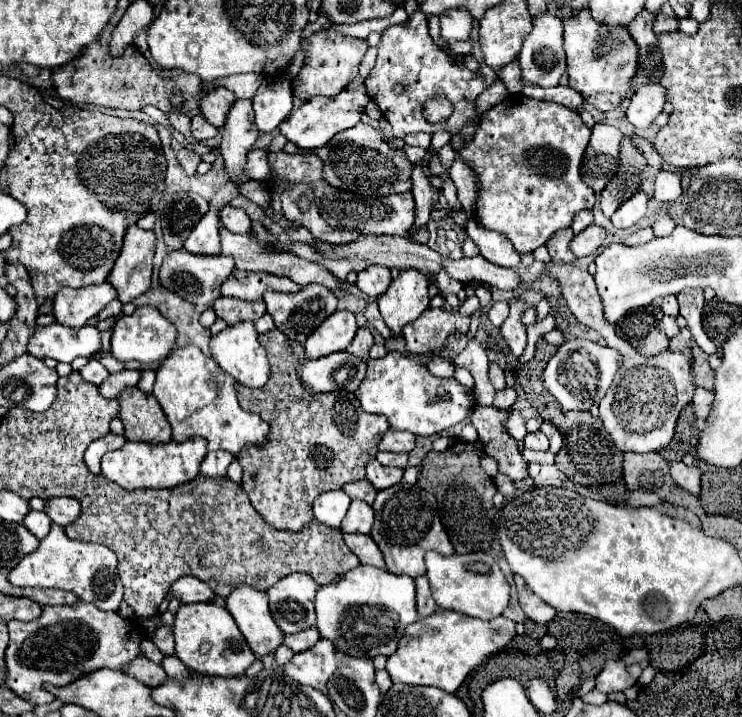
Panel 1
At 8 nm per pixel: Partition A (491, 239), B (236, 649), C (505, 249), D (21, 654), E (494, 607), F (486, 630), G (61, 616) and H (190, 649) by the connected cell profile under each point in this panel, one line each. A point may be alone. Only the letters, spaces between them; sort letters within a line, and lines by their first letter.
A C
B H
D G
E
F

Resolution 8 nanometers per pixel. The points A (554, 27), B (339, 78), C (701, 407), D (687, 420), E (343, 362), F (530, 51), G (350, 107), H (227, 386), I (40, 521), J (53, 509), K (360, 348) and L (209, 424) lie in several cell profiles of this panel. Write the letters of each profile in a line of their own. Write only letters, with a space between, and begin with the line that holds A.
A F
B
C
D
E
G
H L
I
J
K

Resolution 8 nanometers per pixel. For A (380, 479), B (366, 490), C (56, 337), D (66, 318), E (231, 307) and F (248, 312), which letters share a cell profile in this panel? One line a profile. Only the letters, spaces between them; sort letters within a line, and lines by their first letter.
A
B
C
D
E F

